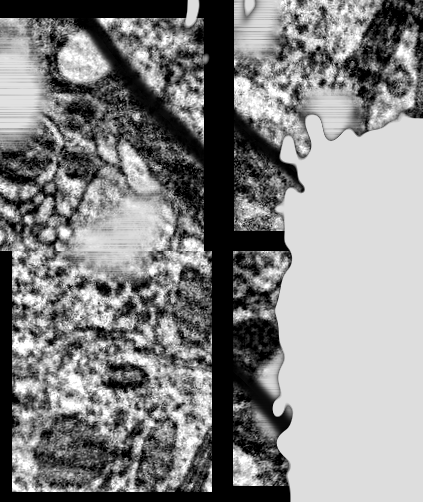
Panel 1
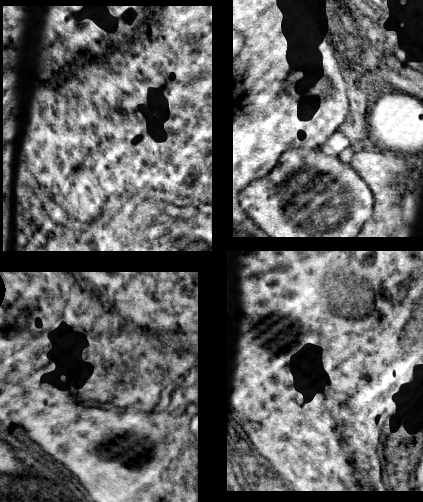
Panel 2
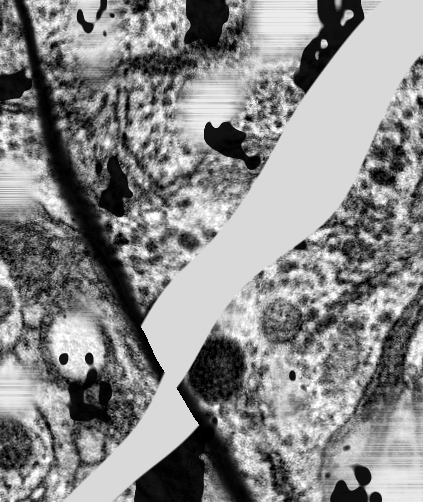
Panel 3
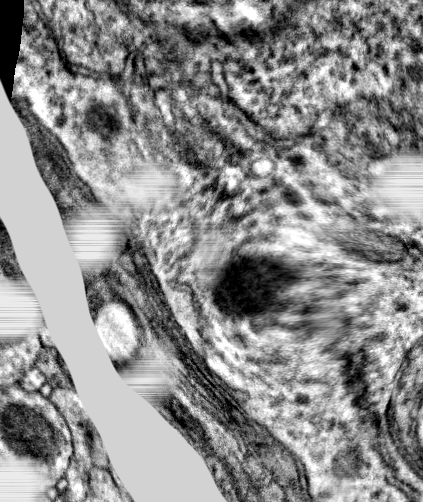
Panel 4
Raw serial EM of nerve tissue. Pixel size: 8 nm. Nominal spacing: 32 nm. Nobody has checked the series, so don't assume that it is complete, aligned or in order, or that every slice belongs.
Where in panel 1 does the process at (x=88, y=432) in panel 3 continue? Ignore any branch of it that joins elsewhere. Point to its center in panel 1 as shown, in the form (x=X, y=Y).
(x=107, y=143)

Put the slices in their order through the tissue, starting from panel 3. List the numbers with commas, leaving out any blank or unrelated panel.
3, 4, 2, 1

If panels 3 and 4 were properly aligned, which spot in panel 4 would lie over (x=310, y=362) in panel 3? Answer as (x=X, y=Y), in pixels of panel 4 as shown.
(x=417, y=277)

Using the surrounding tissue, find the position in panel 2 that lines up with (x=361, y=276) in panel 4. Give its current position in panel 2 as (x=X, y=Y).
(x=334, y=334)

